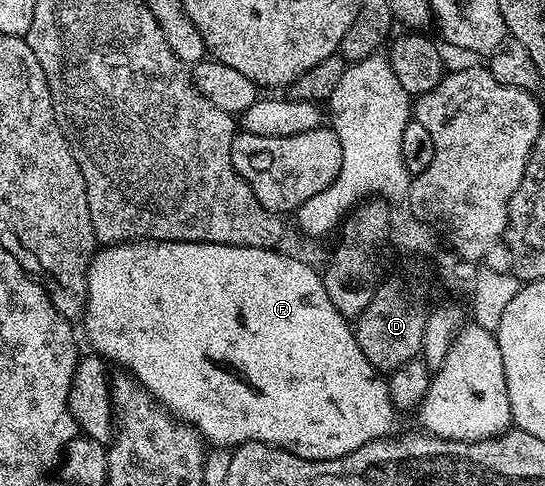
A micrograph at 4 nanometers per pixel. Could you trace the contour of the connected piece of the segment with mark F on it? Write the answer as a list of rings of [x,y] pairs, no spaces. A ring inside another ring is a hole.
[[[131,240],[124,244],[106,244],[93,253],[87,274],[87,302],[85,303],[85,336],[96,355],[106,361],[122,364],[124,371],[138,380],[154,398],[177,419],[190,424],[213,446],[236,446],[248,440],[273,444],[299,458],[334,460],[359,450],[367,442],[380,440],[392,433],[395,409],[389,397],[386,377],[363,358],[357,333],[327,298],[321,272],[305,260],[284,256],[281,250],[248,248],[215,242],[187,242],[186,240]]]

